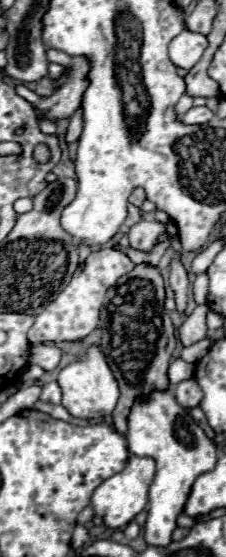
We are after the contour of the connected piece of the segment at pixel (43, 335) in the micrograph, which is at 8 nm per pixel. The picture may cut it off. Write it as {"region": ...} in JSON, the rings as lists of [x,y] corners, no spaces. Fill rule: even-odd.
{"region":[[[103,248],[99,252],[91,252],[85,270],[77,270],[73,280],[65,286],[65,290],[35,318],[35,324],[29,330],[29,342],[65,342],[65,340],[81,340],[91,330],[99,326],[99,310],[105,298],[105,292],[121,278],[123,274],[131,272],[135,264],[129,260],[129,256],[121,250]]]}

